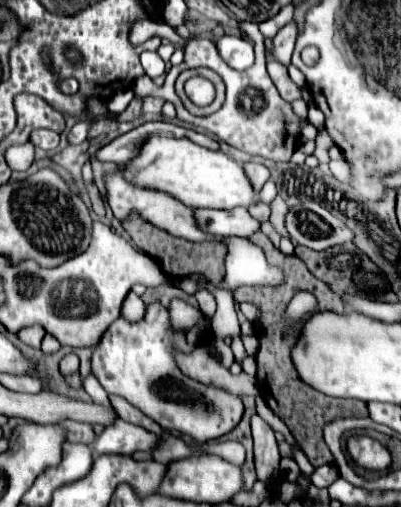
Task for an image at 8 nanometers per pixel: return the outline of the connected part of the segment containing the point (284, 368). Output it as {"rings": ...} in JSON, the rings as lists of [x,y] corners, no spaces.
{"rings":[[[283,254],[283,266],[287,270],[289,266],[289,278],[287,278],[287,284],[281,288],[281,290],[269,290],[267,288],[237,288],[233,290],[233,298],[237,302],[249,302],[253,306],[257,306],[261,310],[261,316],[257,320],[257,326],[259,326],[259,352],[255,356],[257,360],[257,380],[259,380],[259,386],[261,386],[261,394],[267,402],[267,406],[287,424],[287,428],[291,430],[297,446],[305,452],[305,456],[309,458],[309,462],[317,468],[317,466],[323,466],[323,464],[333,464],[335,460],[331,458],[331,452],[323,440],[323,426],[331,420],[337,420],[337,418],[347,418],[347,416],[367,416],[367,404],[365,402],[359,402],[359,400],[341,400],[341,398],[331,398],[331,396],[325,396],[321,392],[317,392],[315,388],[311,388],[309,384],[305,384],[301,380],[301,376],[297,374],[295,370],[295,364],[291,360],[289,354],[279,354],[279,332],[281,332],[281,320],[283,320],[283,312],[285,312],[285,306],[291,298],[293,292],[297,290],[309,290],[317,296],[319,300],[319,310],[333,310],[337,314],[343,314],[345,312],[345,306],[341,304],[339,296],[335,292],[331,292],[327,288],[325,282],[317,280],[309,268],[305,266],[303,260],[297,260],[297,256],[285,256]]]}

